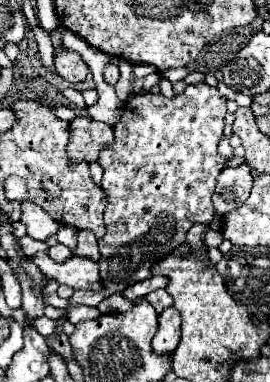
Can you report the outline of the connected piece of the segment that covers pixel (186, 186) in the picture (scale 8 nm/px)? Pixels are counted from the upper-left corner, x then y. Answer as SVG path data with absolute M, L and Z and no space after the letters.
M199 82L195 86L187 86L181 94L173 96L173 98L165 98L163 94L133 94L127 102L125 102L125 108L123 108L123 114L121 114L121 120L113 126L113 142L109 146L103 146L101 152L99 152L99 158L97 162L103 166L103 180L101 180L101 188L105 190L107 194L107 208L105 208L105 236L99 240L99 276L101 276L101 284L103 284L103 290L101 292L81 292L81 294L73 294L71 296L71 302L73 304L85 304L85 306L97 306L101 300L109 298L111 294L119 294L123 292L123 264L133 264L133 256L139 256L139 252L171 252L173 248L181 246L185 242L185 234L187 230L193 226L193 224L209 224L213 220L213 204L211 204L211 194L213 194L213 186L215 186L215 180L217 176L223 172L223 168L227 166L227 158L223 158L219 152L217 152L217 146L223 138L223 118L227 114L227 106L225 106L225 98L219 94L217 88L213 86L207 86L205 82Z

